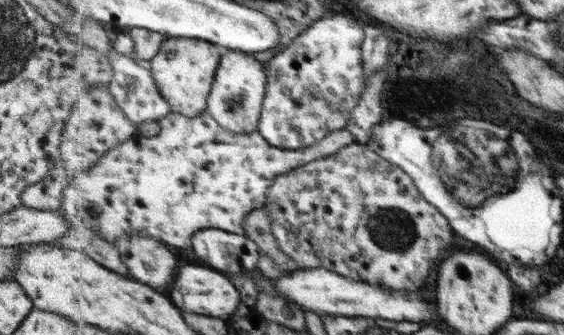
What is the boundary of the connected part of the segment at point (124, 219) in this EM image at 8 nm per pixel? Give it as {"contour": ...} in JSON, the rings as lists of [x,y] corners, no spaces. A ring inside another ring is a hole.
{"contour":[[[175,111],[160,121],[162,130],[155,137],[135,137],[110,149],[85,174],[77,174],[62,189],[58,207],[70,227],[92,227],[104,240],[113,242],[118,237],[142,231],[149,237],[169,245],[192,247],[195,233],[204,229],[222,229],[246,235],[249,216],[266,205],[270,187],[277,177],[292,169],[331,157],[339,150],[356,142],[356,137],[346,127],[330,132],[315,145],[303,149],[283,149],[271,145],[262,133],[235,133],[225,129],[207,111],[197,117],[187,117]]]}

